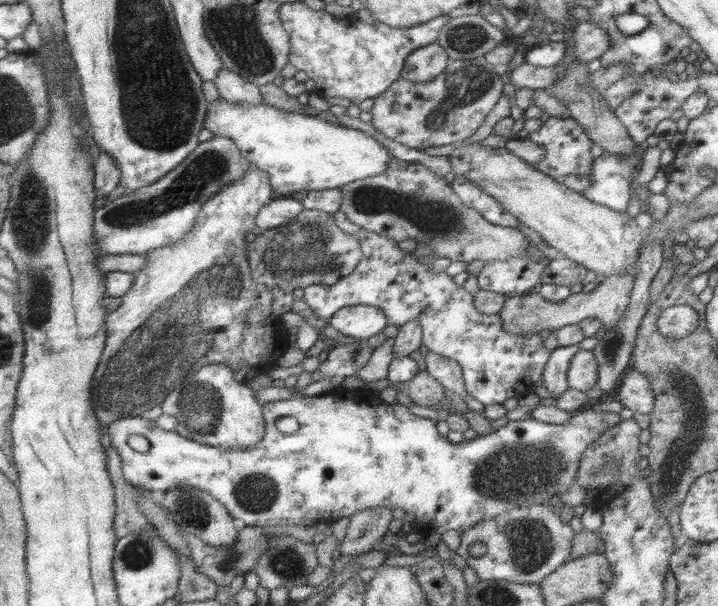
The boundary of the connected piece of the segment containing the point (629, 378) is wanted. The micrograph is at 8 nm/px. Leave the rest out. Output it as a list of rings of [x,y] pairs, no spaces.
[[[633,367],[626,370],[626,375],[620,384],[618,398],[626,408],[634,413],[649,414],[655,405],[655,394],[650,382],[643,374]]]

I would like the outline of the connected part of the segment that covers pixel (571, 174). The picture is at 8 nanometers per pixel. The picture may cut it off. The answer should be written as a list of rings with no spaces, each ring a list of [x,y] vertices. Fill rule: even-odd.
[[[552,116],[544,122],[540,130],[522,135],[530,137],[532,141],[540,144],[545,149],[543,159],[537,163],[528,162],[532,167],[579,193],[582,193],[586,187],[592,186],[592,163],[594,163],[594,158],[590,153],[590,149],[593,140],[578,121],[569,116],[566,118]]]

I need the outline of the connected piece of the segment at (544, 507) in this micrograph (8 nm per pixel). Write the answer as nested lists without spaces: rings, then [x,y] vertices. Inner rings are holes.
[[[538,504],[528,508],[514,508],[480,522],[462,534],[457,553],[474,568],[481,580],[505,581],[515,584],[540,584],[562,566],[572,553],[576,534],[570,524],[562,522],[554,514],[550,504]],[[477,542],[486,544],[482,557],[474,556],[472,548]]]

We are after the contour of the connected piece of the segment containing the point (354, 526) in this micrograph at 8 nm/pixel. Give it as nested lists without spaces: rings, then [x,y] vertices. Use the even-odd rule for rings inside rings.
[[[370,508],[362,510],[351,518],[348,534],[341,546],[338,555],[359,555],[374,551],[376,542],[384,542],[392,522],[394,522],[392,508]]]

